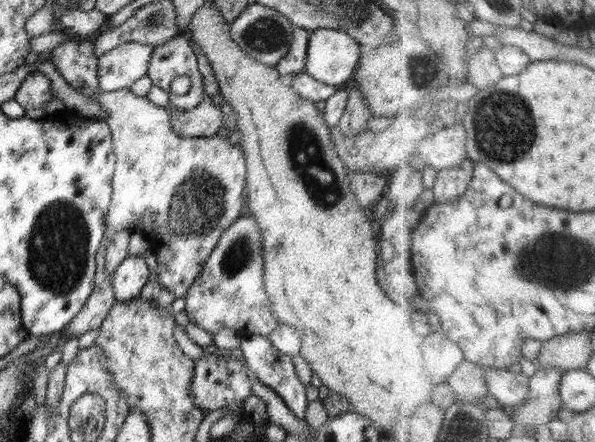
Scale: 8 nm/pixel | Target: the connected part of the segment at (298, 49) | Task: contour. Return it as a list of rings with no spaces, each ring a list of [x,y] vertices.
[[[294,28],[293,38],[285,56],[274,66],[283,78],[301,74],[305,70],[306,50],[310,32],[303,28]]]

